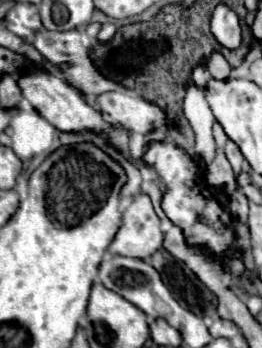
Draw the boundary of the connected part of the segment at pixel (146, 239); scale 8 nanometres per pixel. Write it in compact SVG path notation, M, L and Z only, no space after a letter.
M140 193L126 209L122 225L110 243L110 251L114 255L146 259L162 247L162 241L164 233L160 229L160 217L152 207L150 197Z

